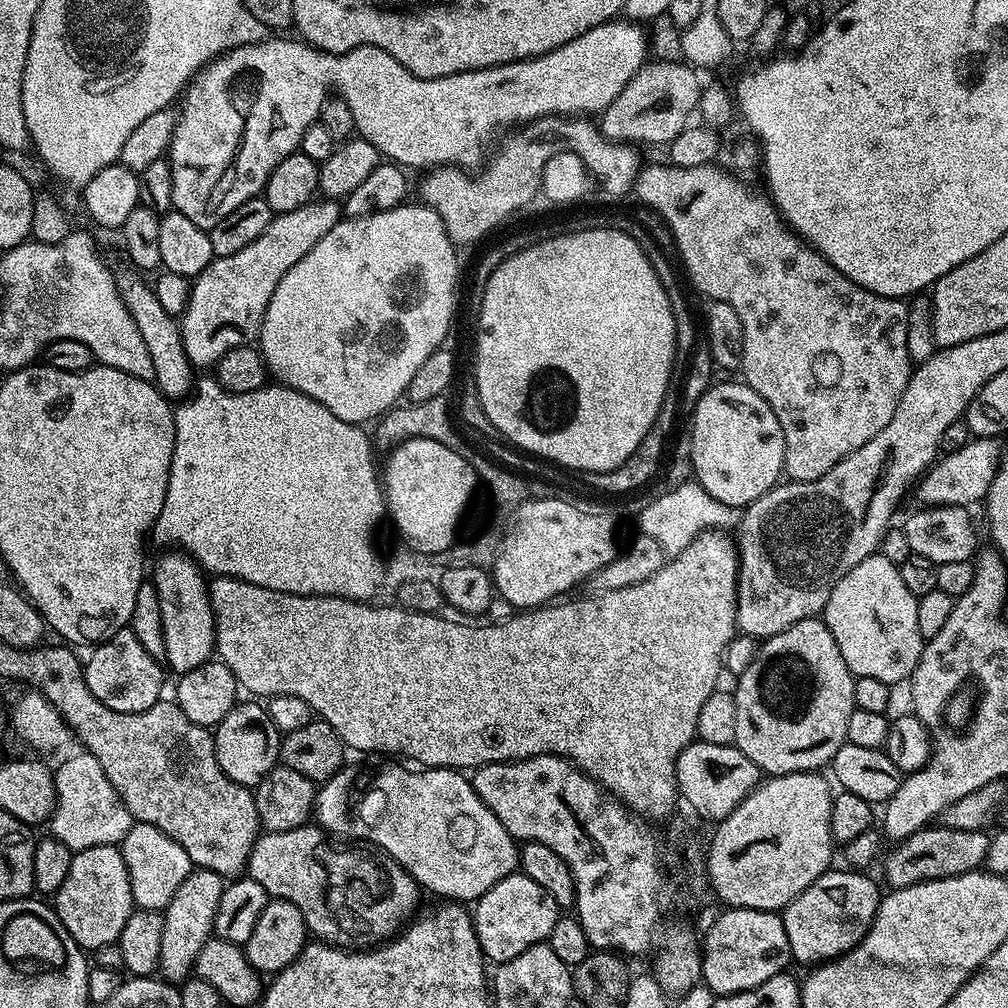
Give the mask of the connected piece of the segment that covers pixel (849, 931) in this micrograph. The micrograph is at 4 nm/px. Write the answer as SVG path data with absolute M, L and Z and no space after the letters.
M860 870L823 872L813 884L806 886L798 898L782 909L786 938L790 938L792 960L815 966L825 960L835 960L862 942L876 917L882 891Z

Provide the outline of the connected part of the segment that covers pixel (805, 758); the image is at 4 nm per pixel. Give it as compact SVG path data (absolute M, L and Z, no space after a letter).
M813 618L802 622L794 622L794 626L767 637L757 647L754 662L750 662L750 666L746 666L744 673L735 681L734 695L738 706L738 734L736 735L735 747L739 748L742 754L746 754L746 758L750 758L750 762L754 762L754 766L758 766L761 773L768 776L785 776L795 772L814 772L823 769L823 764L824 767L831 765L834 754L838 754L838 750L848 738L846 725L850 723L850 714L856 708L854 702L855 681L856 677L846 666L846 658L842 658L842 650L838 650L838 642L834 642L834 634L830 634L830 630L824 624L823 619Z

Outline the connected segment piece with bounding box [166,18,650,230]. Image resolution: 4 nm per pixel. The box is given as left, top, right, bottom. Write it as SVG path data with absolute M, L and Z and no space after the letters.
M613 18L605 22L605 24L599 24L590 30L586 30L578 38L566 42L561 48L555 48L541 56L535 56L529 60L519 60L513 64L499 64L493 68L479 68L473 72L459 72L453 76L443 76L433 80L418 78L405 64L398 62L398 58L390 58L390 54L386 54L386 50L375 48L369 44L359 44L356 48L349 48L347 52L339 54L321 52L320 49L312 47L311 44L300 38L295 38L296 40L269 38L261 44L243 44L241 48L229 48L227 52L205 64L188 81L188 86L182 93L184 106L179 107L176 129L172 135L172 144L168 147L166 153L166 159L172 168L172 177L174 178L173 209L186 214L186 218L190 218L190 222L194 222L194 226L210 230L215 224L222 222L222 218L226 218L226 214L238 210L238 206L242 206L242 202L257 199L263 193L274 166L278 166L278 162L282 162L282 158L286 158L291 152L297 151L303 140L303 135L306 134L306 130L319 121L322 106L330 99L328 88L333 88L336 91L333 93L339 99L344 100L346 106L350 106L350 114L354 114L356 132L363 139L369 140L379 150L381 157L387 158L389 161L395 162L408 170L413 170L412 168L431 170L441 166L451 166L465 170L479 169L489 155L488 143L495 138L496 131L499 128L513 127L512 129L515 129L517 125L527 125L533 120L542 119L543 116L582 116L592 118L597 114L603 114L612 105L614 98L618 98L618 94L622 94L622 90L626 90L630 80L640 72L640 69L644 67L649 59L650 36L647 31L643 32L640 28L643 27L639 23L633 22L628 18Z

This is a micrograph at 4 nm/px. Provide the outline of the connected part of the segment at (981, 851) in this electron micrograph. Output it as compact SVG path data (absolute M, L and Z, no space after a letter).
M943 826L923 828L899 841L897 848L900 849L893 856L883 857L884 876L892 888L905 888L918 882L954 878L958 874L977 871L986 858L988 837L987 831L954 830Z

